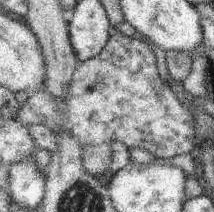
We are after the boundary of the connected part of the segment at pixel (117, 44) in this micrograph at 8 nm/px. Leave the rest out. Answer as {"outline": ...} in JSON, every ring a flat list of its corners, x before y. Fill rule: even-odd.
{"outline":[[113,31,110,41,98,56,77,64,67,98,57,99,47,90,41,89,29,95,17,119,27,127,39,124,46,125,53,131,65,128,80,141,83,149,93,144,119,141,127,148,143,148,156,158,170,160,178,155,191,153,198,145,195,114,184,106,171,86,161,81,157,59,151,47,143,40,116,31]]}

